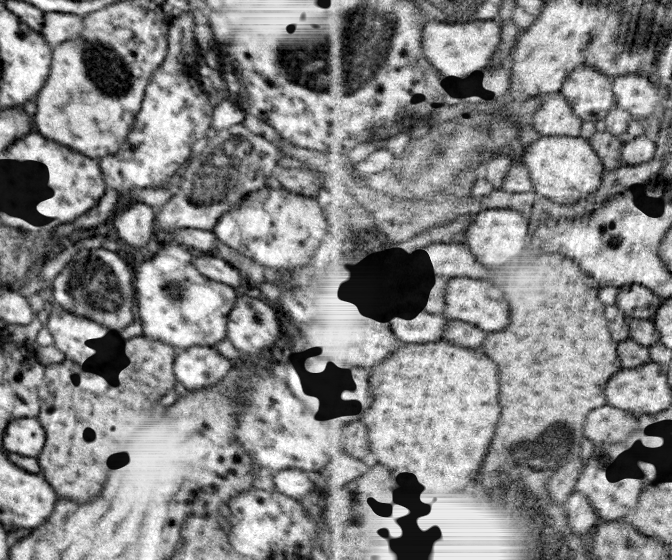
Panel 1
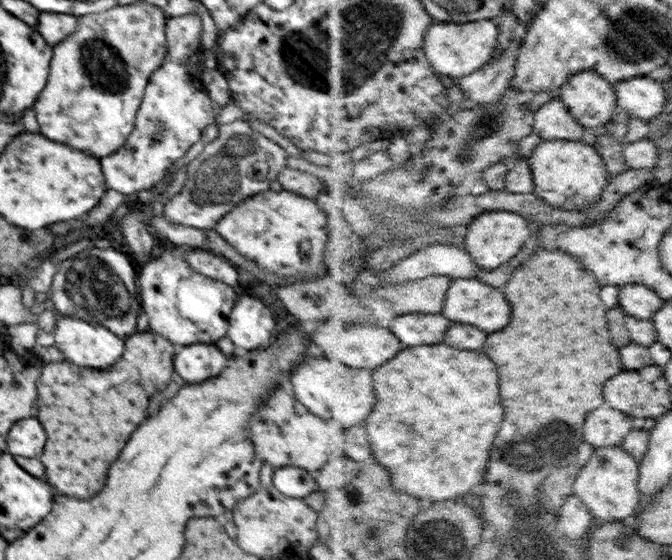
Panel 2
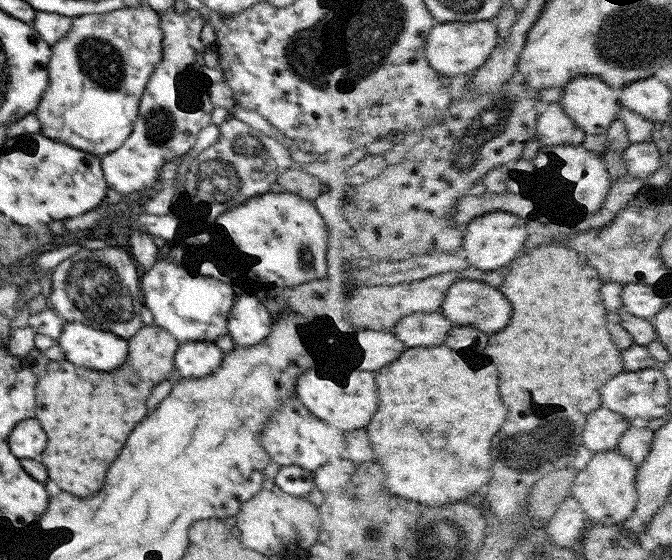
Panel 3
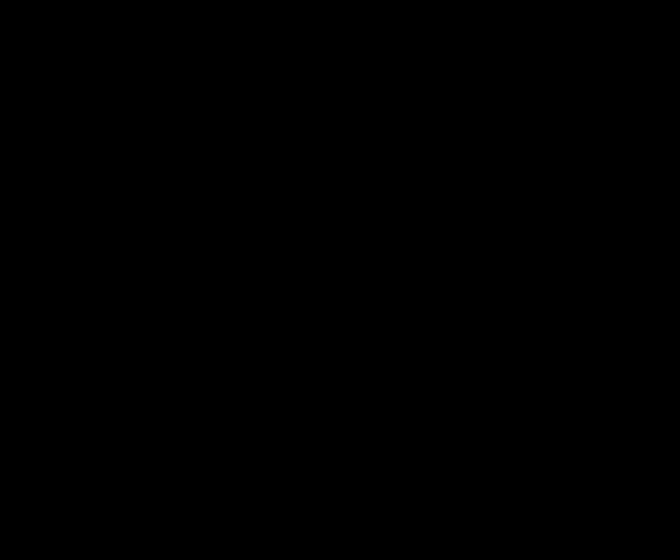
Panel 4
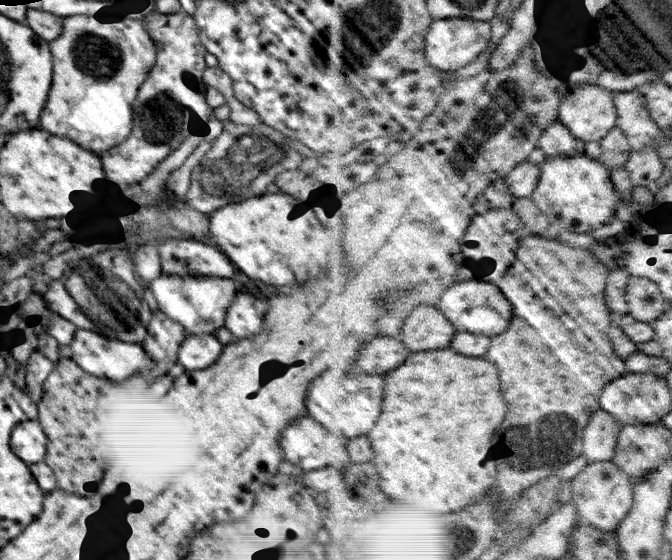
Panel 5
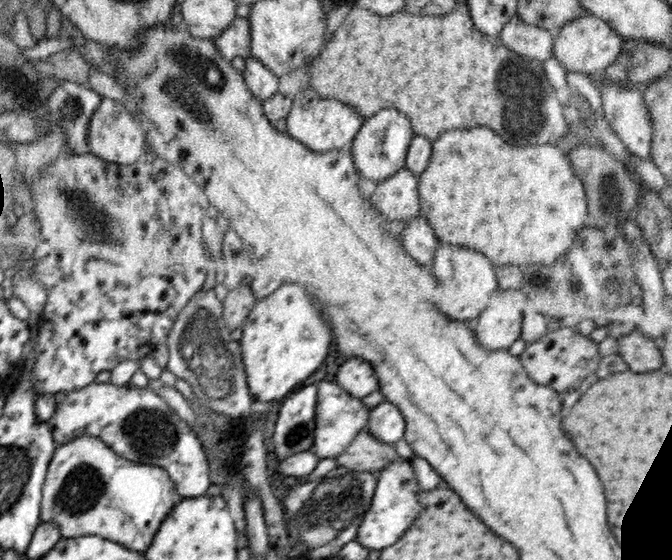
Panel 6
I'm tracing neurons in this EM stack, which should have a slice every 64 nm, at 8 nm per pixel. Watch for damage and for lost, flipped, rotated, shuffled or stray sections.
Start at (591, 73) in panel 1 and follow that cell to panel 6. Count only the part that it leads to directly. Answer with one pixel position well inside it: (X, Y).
(209, 7)

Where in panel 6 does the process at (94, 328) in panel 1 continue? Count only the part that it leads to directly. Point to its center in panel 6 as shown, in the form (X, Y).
(395, 503)

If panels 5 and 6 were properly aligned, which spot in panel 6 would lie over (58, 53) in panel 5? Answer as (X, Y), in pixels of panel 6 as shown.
(76, 527)

